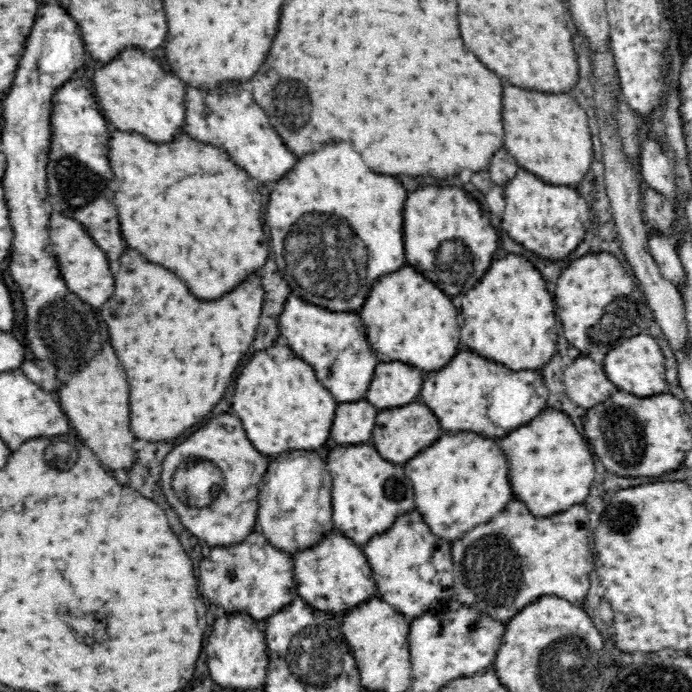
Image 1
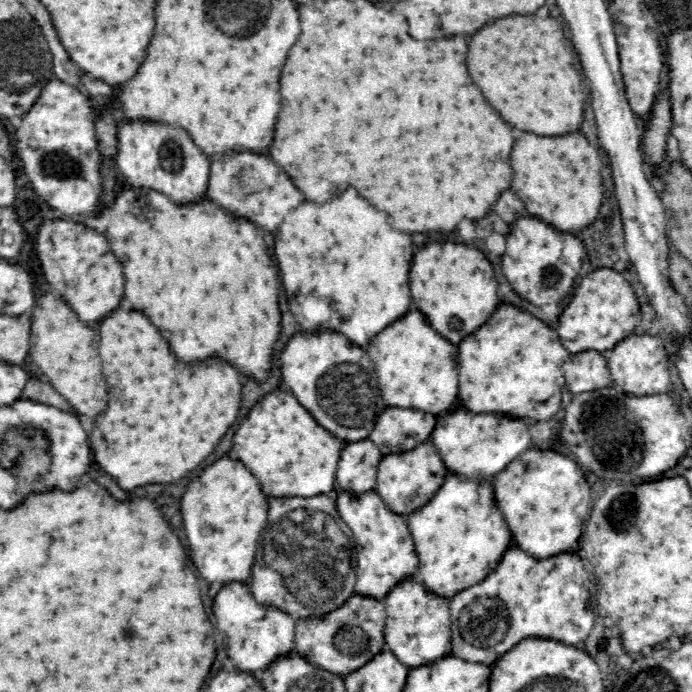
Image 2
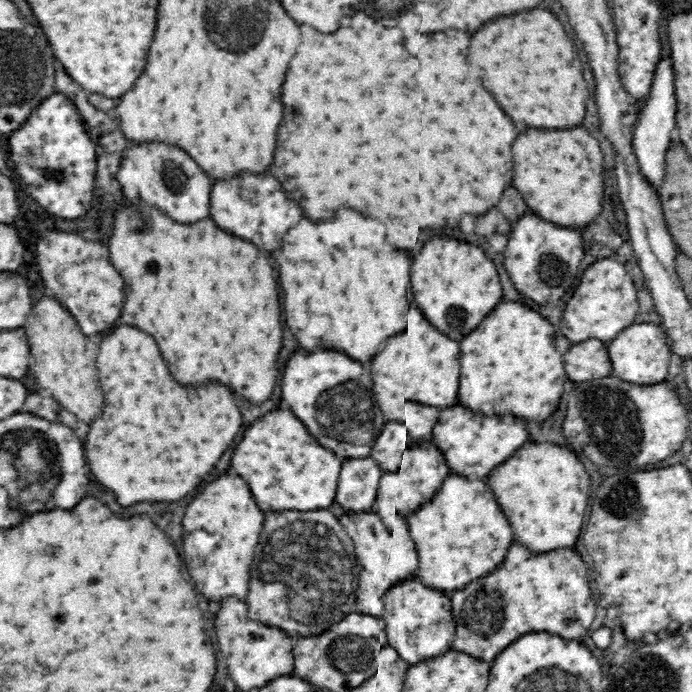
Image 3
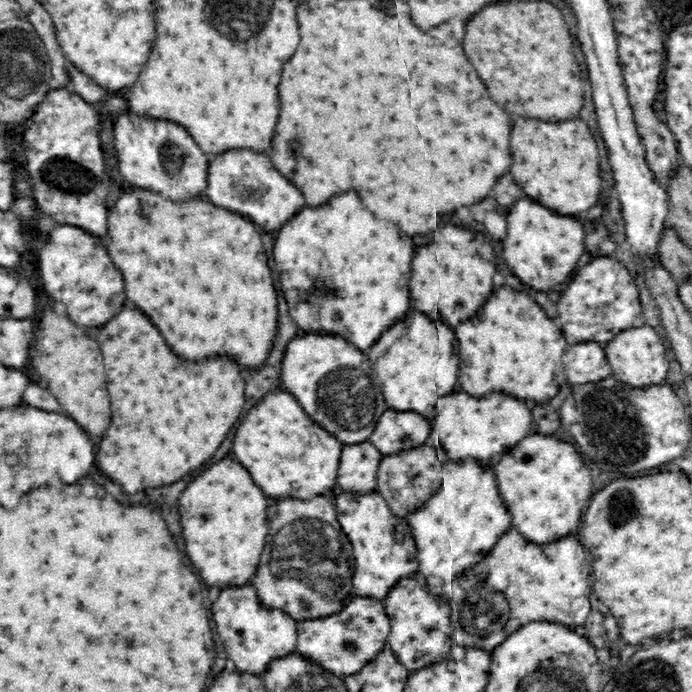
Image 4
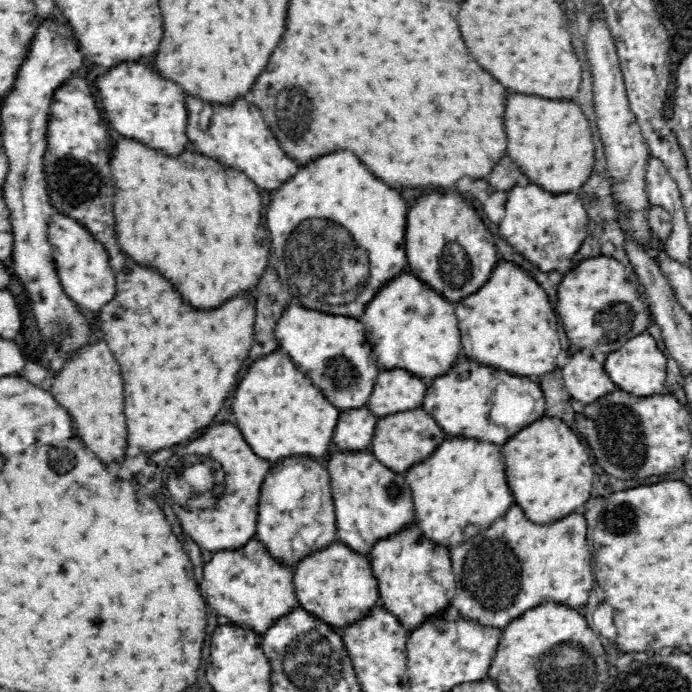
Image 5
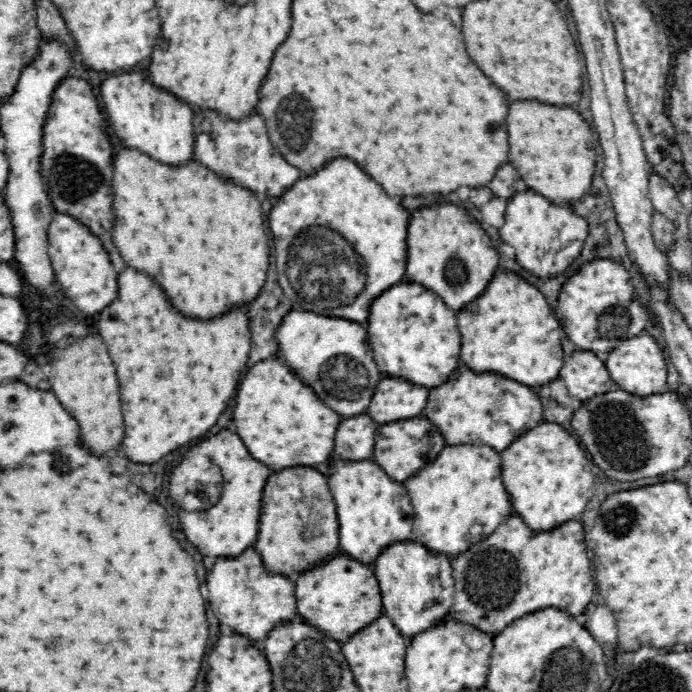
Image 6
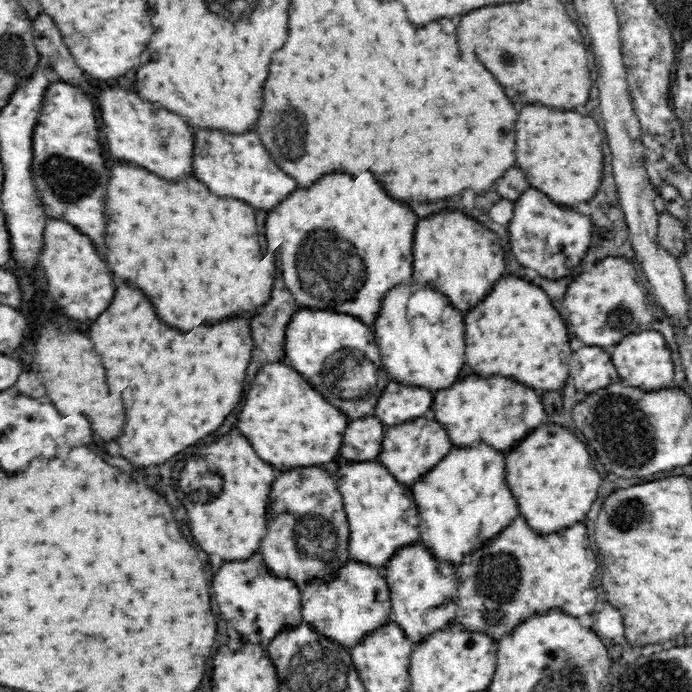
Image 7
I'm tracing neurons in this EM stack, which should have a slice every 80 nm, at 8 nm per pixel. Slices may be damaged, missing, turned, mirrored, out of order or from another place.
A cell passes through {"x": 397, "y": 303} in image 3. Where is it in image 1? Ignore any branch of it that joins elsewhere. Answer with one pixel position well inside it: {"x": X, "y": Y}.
{"x": 340, "y": 228}

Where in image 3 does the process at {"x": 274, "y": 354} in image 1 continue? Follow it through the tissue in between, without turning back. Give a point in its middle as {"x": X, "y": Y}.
{"x": 287, "y": 469}

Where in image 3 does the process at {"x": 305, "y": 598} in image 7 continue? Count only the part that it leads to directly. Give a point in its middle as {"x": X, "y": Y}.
{"x": 352, "y": 653}

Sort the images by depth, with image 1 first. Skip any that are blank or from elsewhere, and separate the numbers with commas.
1, 5, 6, 7, 4, 2, 3

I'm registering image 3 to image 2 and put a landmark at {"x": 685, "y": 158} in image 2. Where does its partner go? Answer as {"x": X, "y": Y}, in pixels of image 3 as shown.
{"x": 686, "y": 147}

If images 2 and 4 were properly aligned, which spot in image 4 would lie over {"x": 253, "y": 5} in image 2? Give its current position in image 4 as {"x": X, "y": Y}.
{"x": 254, "y": 14}

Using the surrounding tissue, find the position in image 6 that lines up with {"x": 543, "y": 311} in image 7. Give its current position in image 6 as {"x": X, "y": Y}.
{"x": 537, "y": 316}

